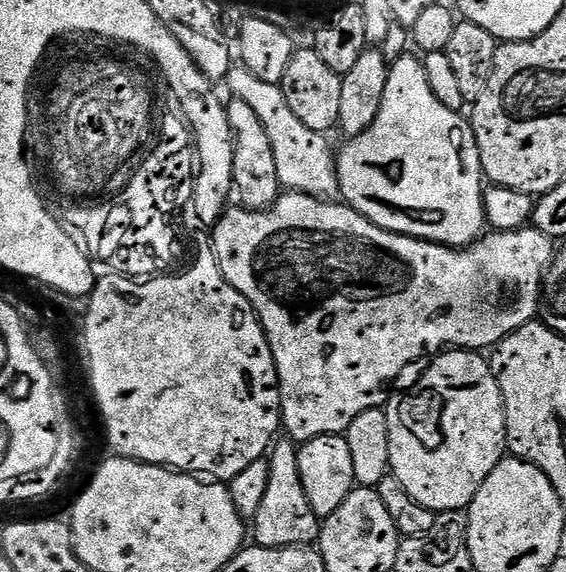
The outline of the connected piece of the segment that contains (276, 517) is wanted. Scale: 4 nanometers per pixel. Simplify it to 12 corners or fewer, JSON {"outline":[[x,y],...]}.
{"outline":[[298,447],[268,451],[267,492],[251,538],[267,548],[312,547],[321,522],[303,480]]}

